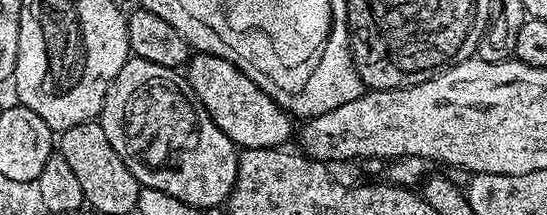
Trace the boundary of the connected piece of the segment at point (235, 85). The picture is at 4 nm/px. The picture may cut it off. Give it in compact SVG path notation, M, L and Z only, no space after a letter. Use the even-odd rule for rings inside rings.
M200 51L194 52L184 66L183 76L189 83L190 94L196 101L203 103L215 127L219 127L219 131L223 131L223 135L227 135L241 149L275 149L284 146L289 136L294 136L295 125L293 127L289 122L290 114L228 56L216 57Z

